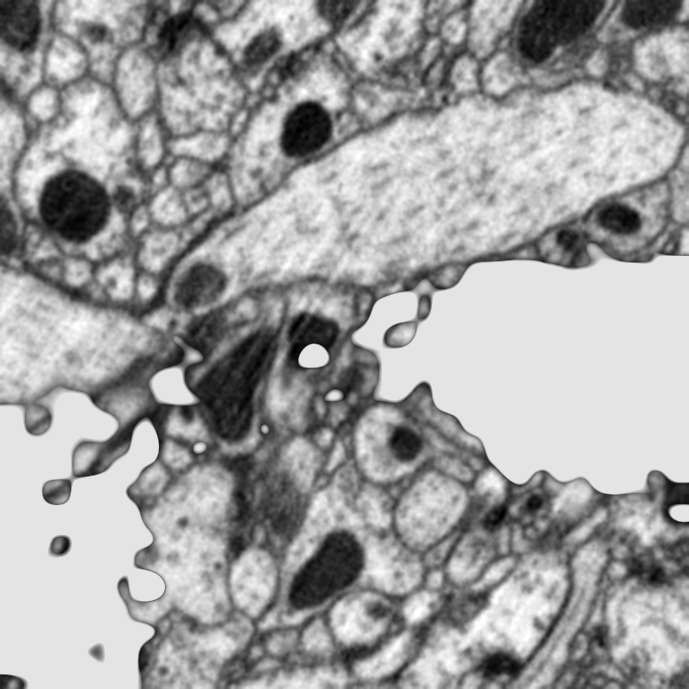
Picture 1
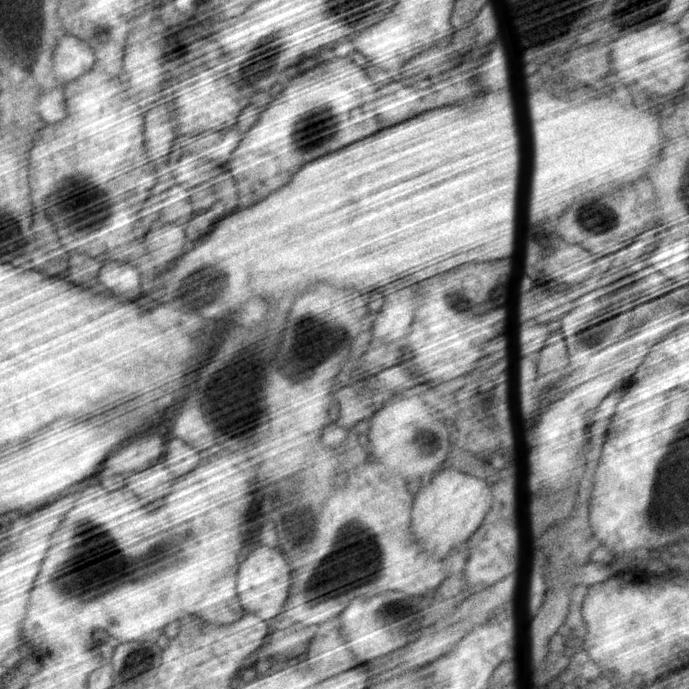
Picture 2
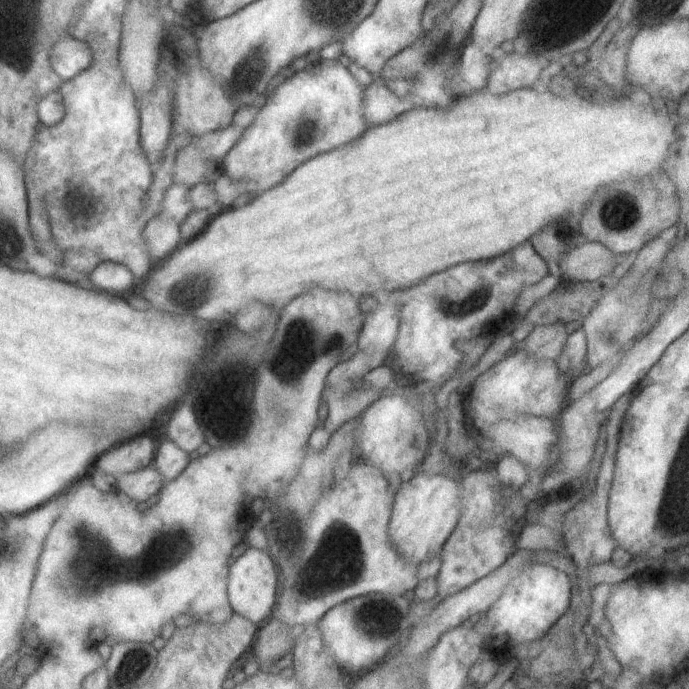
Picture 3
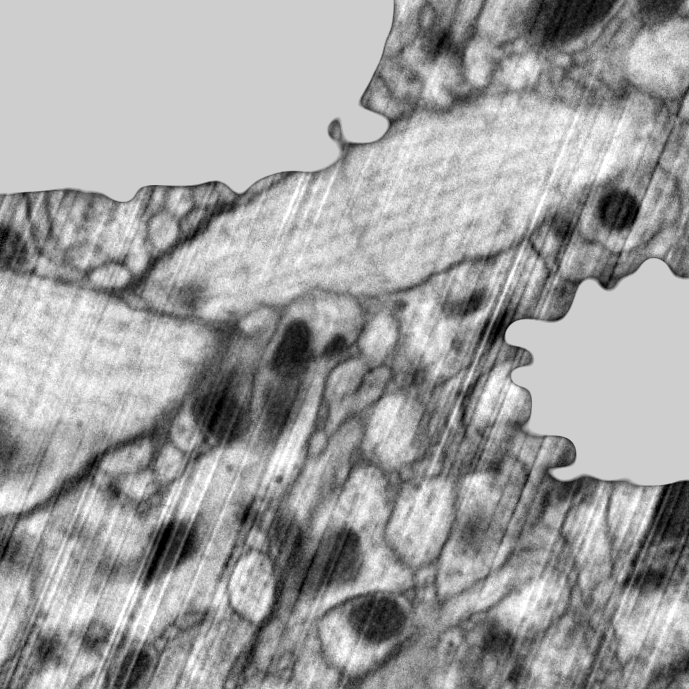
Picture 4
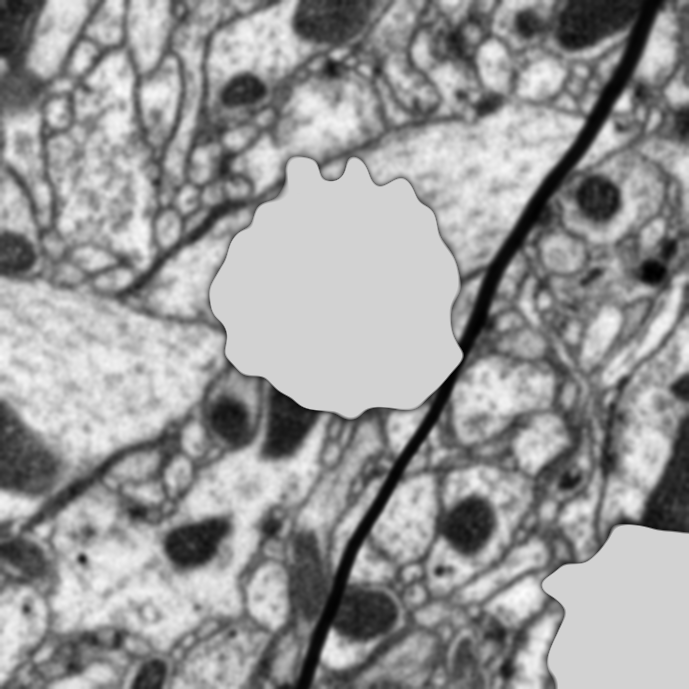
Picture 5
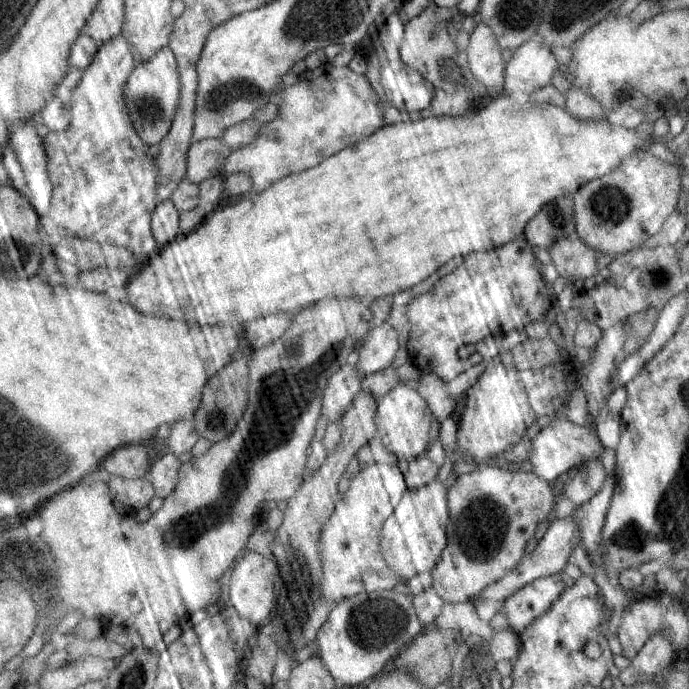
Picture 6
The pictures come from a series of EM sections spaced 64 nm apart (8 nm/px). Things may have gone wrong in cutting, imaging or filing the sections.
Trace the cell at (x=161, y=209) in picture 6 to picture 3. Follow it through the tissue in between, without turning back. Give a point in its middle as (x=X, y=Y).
(x=164, y=236)

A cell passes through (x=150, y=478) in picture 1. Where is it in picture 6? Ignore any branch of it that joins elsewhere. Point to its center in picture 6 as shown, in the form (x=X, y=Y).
(x=135, y=494)

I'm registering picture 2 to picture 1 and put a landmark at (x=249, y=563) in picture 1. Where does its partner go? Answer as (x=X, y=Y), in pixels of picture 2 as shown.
(x=260, y=562)

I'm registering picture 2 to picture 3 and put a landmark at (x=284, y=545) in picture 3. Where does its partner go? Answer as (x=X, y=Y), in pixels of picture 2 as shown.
(x=297, y=544)

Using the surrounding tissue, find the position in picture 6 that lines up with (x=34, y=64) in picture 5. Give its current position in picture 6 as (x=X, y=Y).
(x=30, y=62)

